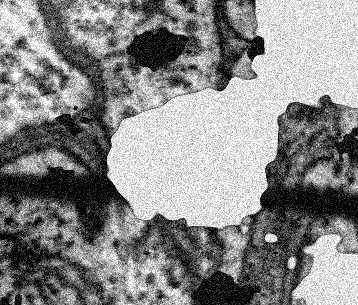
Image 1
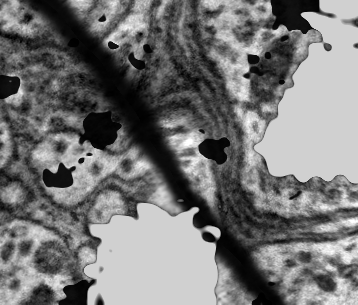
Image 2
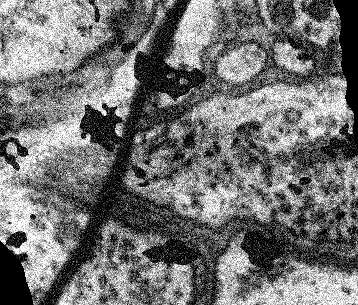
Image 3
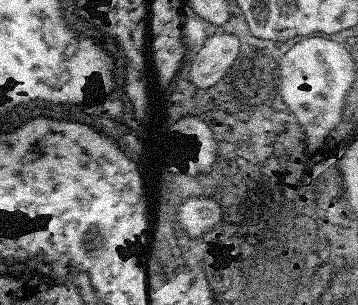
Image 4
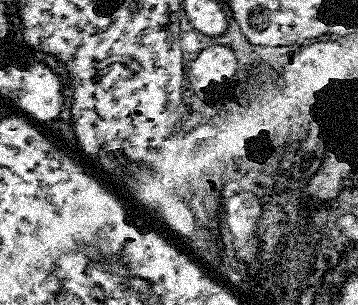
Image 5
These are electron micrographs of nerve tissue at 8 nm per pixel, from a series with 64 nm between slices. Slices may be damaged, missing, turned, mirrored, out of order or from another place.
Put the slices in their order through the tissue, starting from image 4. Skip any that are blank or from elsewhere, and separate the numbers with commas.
4, 5, 1, 3, 2

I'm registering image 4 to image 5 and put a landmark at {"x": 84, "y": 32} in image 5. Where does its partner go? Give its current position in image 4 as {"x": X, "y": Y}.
{"x": 123, "y": 16}

